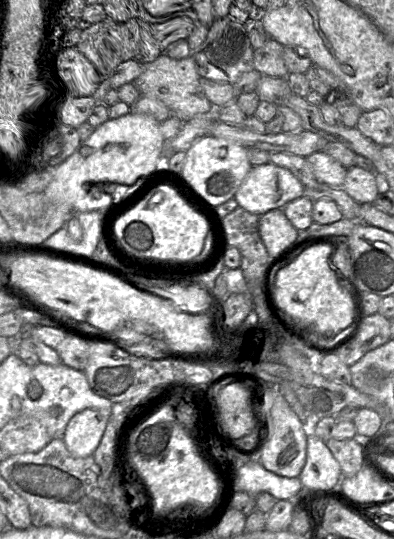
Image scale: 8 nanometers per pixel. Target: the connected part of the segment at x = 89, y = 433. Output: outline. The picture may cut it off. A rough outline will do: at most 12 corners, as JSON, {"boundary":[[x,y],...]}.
{"boundary":[[87,408],[63,434],[75,457],[92,456],[109,415]]}

